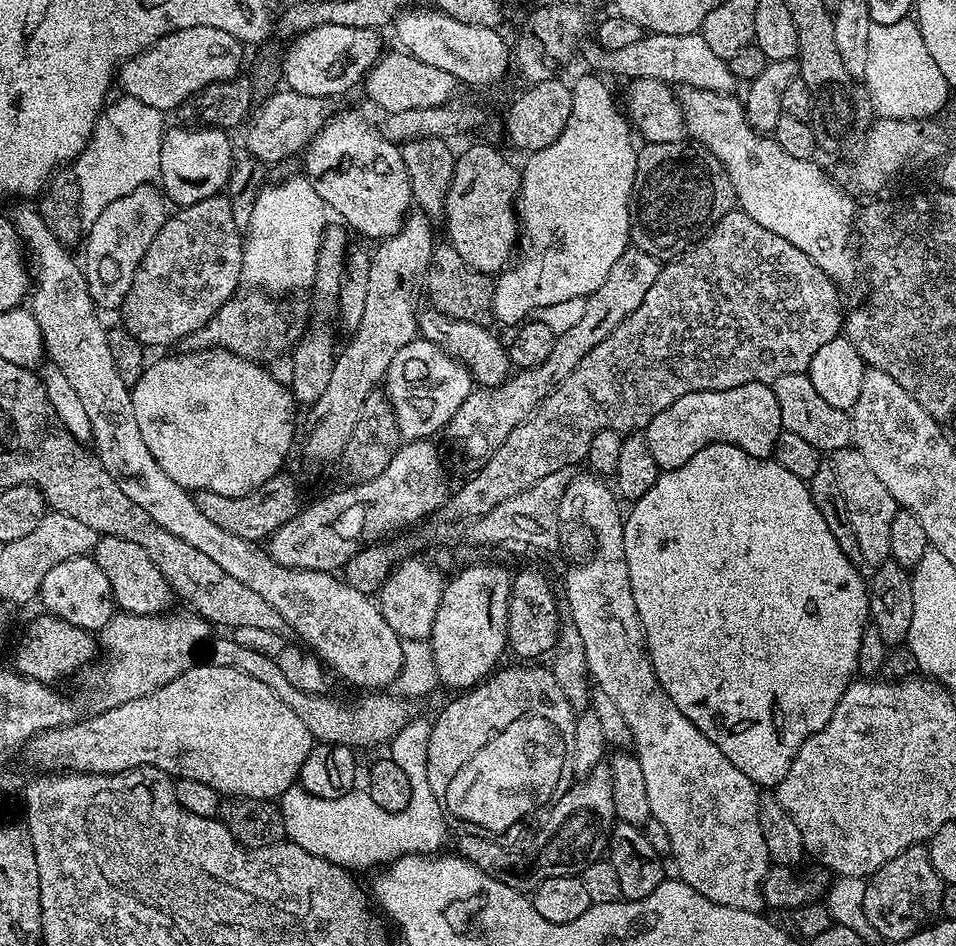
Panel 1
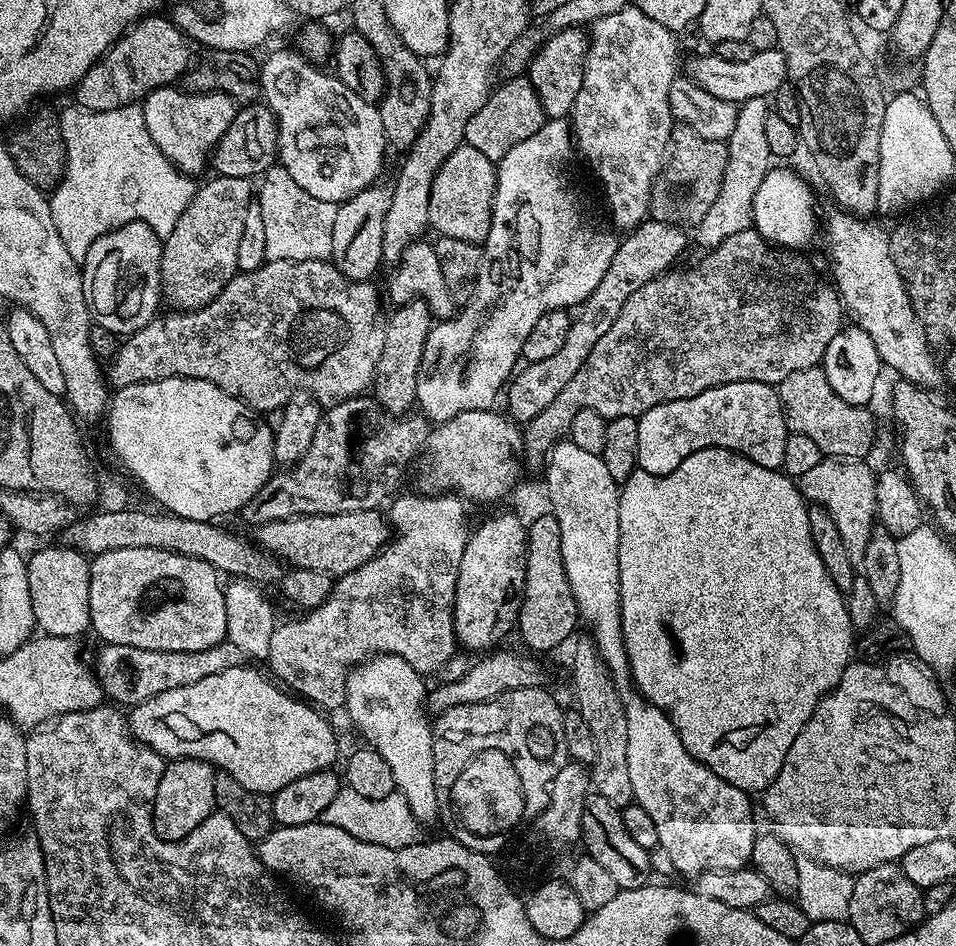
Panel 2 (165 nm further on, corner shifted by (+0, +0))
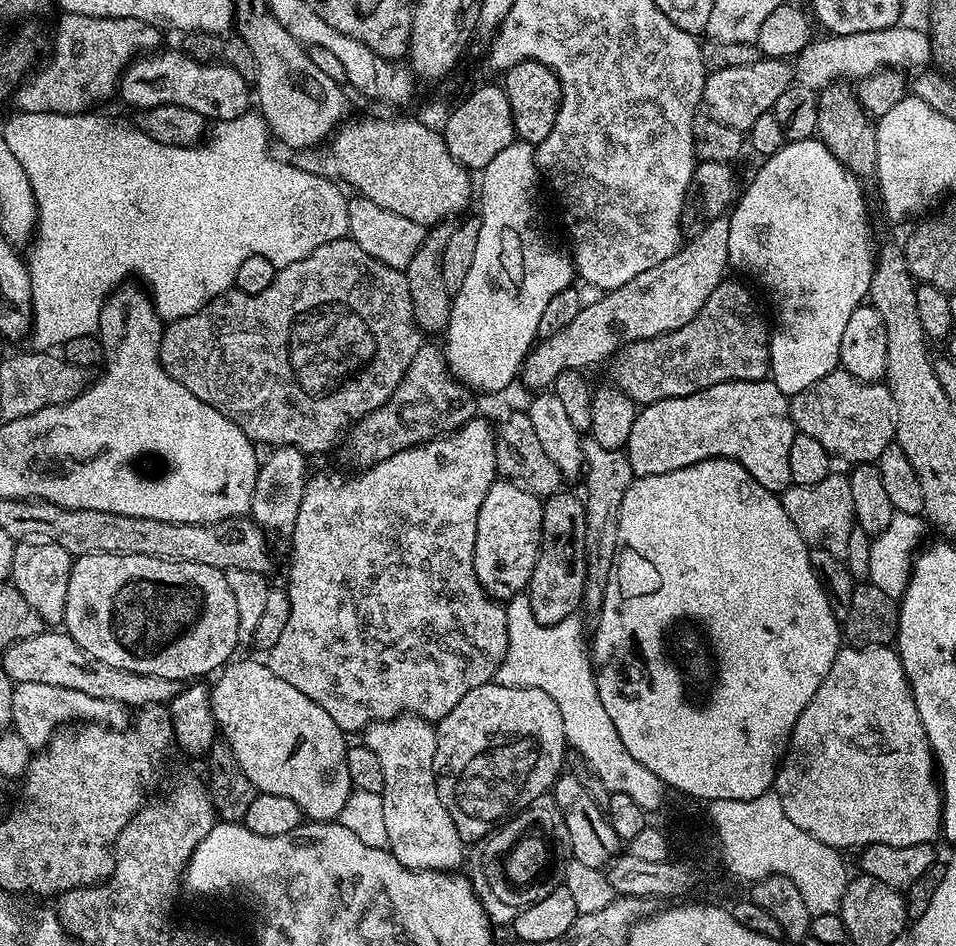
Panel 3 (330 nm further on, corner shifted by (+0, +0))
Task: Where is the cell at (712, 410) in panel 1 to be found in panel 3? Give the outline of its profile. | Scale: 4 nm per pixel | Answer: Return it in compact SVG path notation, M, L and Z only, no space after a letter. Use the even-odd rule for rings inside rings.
M771 379L731 380L682 398L670 398L643 405L637 411L634 426L630 429L626 455L632 467L633 477L670 474L670 470L682 470L686 466L694 466L703 460L713 460L721 456L727 460L738 461L754 482L779 494L785 492L792 484L790 442L796 434L789 397L784 396L782 390L778 390L778 386L773 384Z

